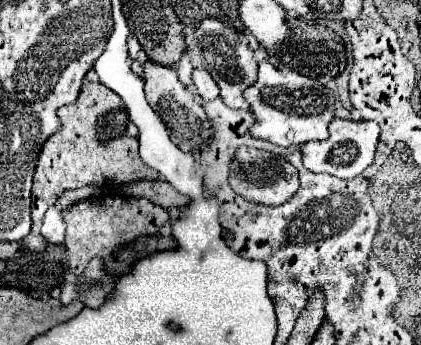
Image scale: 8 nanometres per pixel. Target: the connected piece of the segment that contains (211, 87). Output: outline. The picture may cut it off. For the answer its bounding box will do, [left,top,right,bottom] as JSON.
[192,68,220,100]

